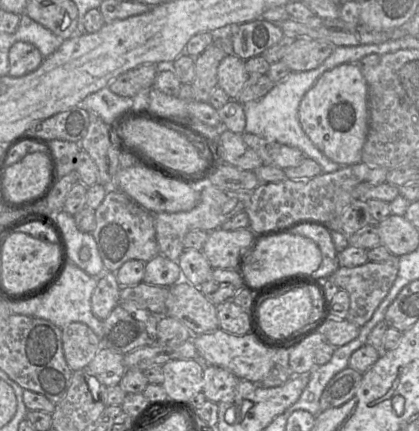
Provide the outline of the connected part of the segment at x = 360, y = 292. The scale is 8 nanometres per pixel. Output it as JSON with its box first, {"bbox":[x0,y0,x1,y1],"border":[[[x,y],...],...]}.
{"bbox":[330,256,399,327],"border":[[[391,256],[388,260],[382,262],[368,261],[363,265],[356,267],[339,267],[330,278],[341,290],[345,290],[350,297],[350,307],[347,320],[361,327],[366,324],[373,316],[374,312],[387,296],[389,290],[394,284],[399,271],[399,257]]]}

